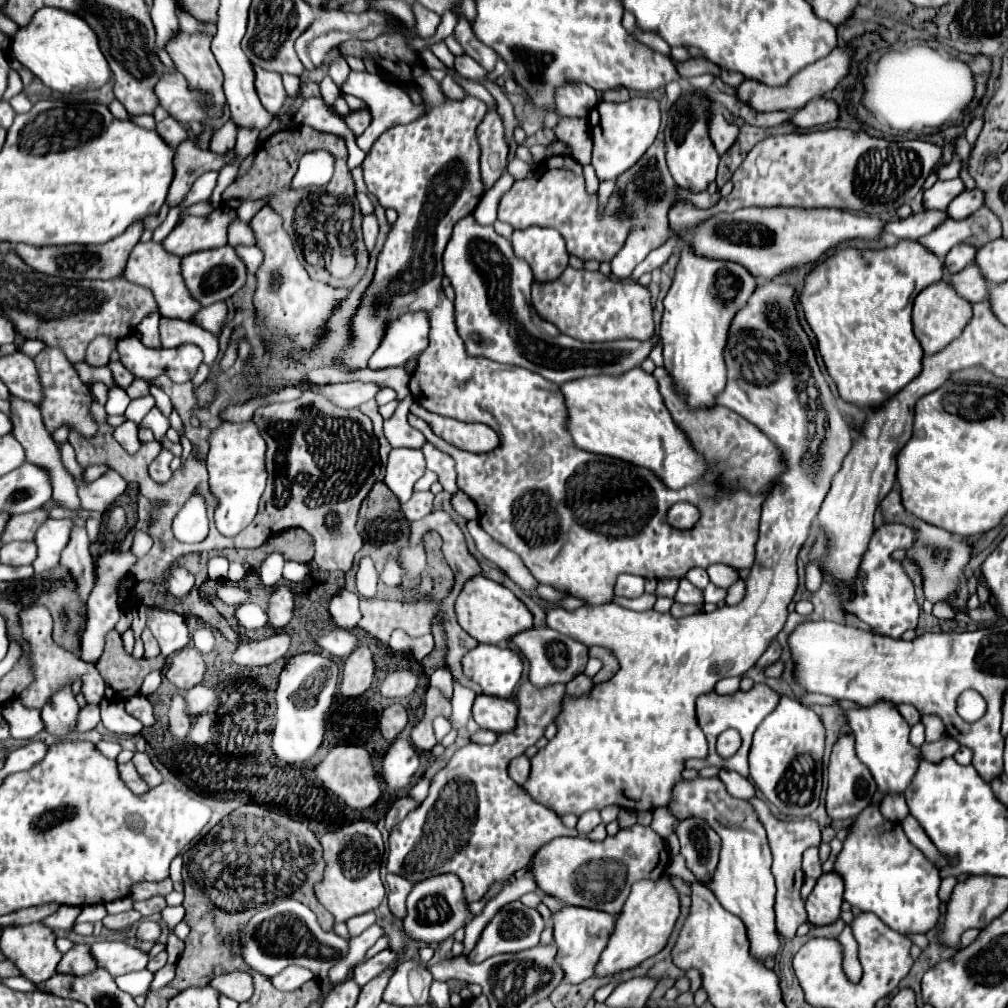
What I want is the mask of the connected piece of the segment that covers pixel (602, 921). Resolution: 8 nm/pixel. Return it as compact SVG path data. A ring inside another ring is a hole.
M562 906L560 912L552 916L554 922L554 944L558 946L558 964L566 974L566 982L584 982L594 976L594 966L608 944L610 934L614 932L614 914L606 914L602 910L578 908L578 906Z

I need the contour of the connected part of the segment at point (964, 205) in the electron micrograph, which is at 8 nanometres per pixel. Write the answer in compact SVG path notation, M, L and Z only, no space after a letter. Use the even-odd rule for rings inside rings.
M976 188L976 190L964 190L960 192L946 208L946 214L952 218L952 220L962 220L966 218L968 214L972 214L974 210L978 210L982 206L982 192Z

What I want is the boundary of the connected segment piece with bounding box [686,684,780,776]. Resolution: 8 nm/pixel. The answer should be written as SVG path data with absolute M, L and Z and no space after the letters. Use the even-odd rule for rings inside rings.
M756 684L750 692L736 692L736 694L728 694L728 696L718 696L716 692L710 692L706 696L700 696L696 700L696 716L698 716L698 722L706 734L706 740L710 742L710 758L704 758L704 760L686 760L686 768L696 768L696 770L702 770L704 766L718 766L718 768L728 768L728 770L736 770L738 774L742 776L748 776L748 752L750 752L750 744L752 744L752 736L754 736L754 730L760 726L760 722L776 708L780 696L770 690L766 684ZM728 728L736 728L742 736L742 746L740 750L728 758L728 760L722 760L718 754L716 754L716 738L728 730Z

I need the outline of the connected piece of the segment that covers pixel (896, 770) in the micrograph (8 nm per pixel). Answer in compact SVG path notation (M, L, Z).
M876 700L872 706L844 710L844 718L856 740L856 756L860 758L862 764L868 766L878 788L884 794L888 792L902 794L910 784L910 778L914 778L914 770L918 770L920 758L918 758L918 748L914 748L908 742L910 726L900 716L896 704L888 700Z

